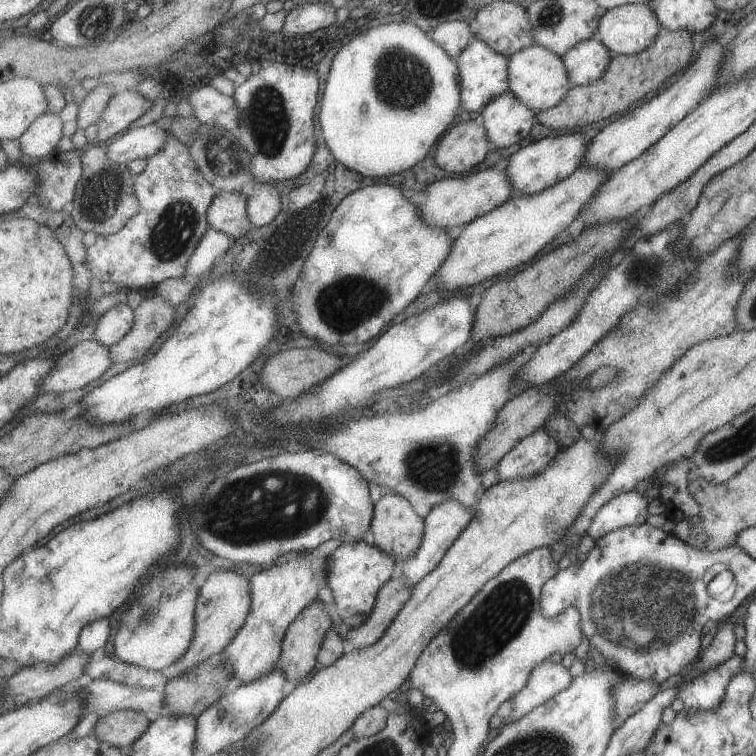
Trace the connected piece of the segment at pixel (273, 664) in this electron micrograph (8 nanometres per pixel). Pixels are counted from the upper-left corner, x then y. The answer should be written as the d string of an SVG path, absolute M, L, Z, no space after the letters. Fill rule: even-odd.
M299 554L287 562L264 567L259 574L249 577L252 586L252 612L247 617L245 626L233 639L233 642L219 654L217 666L224 663L234 667L234 676L241 684L249 684L276 670L281 660L284 638L293 621L309 607L319 596L322 584L317 584L315 574L323 570L327 581L328 558L310 559Z

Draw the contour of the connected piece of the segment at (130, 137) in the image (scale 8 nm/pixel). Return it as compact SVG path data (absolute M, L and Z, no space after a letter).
M157 123L130 129L126 134L111 140L109 156L118 163L128 164L136 158L150 159L168 143L169 132L162 130Z

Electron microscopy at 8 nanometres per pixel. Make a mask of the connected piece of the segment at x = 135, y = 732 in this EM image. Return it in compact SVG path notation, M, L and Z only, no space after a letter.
M126 710L100 714L94 728L101 742L109 743L120 750L126 751L128 746L141 738L149 725L144 712Z

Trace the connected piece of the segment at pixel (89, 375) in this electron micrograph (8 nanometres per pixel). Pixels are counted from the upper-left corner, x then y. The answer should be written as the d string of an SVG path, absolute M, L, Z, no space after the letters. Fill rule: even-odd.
M93 337L67 349L59 358L55 370L42 383L41 390L46 393L62 393L79 390L87 384L99 380L114 360L110 347Z

